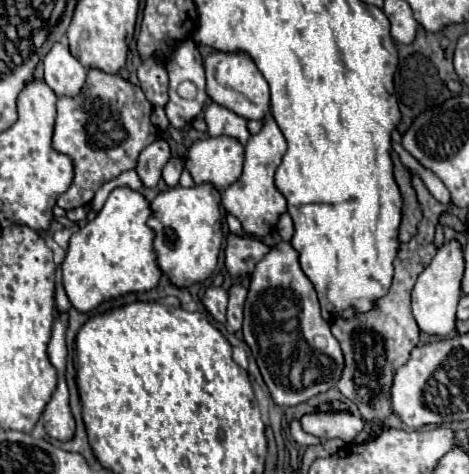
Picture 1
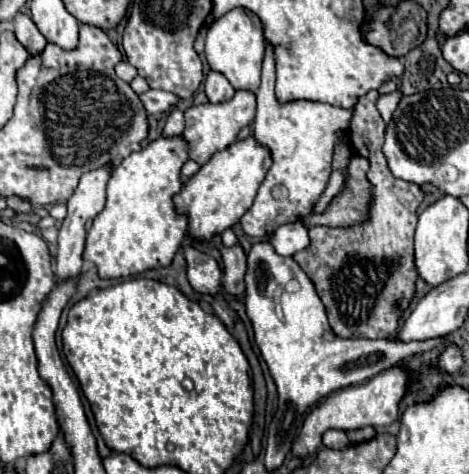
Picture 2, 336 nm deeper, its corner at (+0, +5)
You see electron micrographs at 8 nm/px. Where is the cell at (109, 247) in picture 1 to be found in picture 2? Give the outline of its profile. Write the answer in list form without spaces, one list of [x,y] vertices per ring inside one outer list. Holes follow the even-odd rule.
[[[160,136],[150,144],[146,144],[142,150],[132,152],[116,166],[108,182],[106,206],[94,218],[94,224],[86,236],[86,250],[84,250],[84,260],[94,262],[102,278],[128,278],[152,268],[168,266],[172,262],[188,228],[188,218],[184,214],[178,214],[174,206],[174,196],[182,190],[180,170],[186,164],[186,160],[188,160],[188,144],[182,136],[170,138]]]

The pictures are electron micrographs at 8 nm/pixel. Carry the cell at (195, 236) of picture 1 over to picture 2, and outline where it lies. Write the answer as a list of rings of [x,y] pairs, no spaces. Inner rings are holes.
[[[254,136],[236,140],[226,150],[214,154],[174,198],[176,210],[188,216],[190,236],[210,240],[214,234],[222,234],[226,228],[234,226],[252,206],[266,170],[270,168],[270,162],[270,150],[266,150],[266,146],[262,146]]]

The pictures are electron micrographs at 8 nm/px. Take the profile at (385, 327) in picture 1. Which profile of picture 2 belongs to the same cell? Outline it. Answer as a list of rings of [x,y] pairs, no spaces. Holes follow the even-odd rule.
[[[370,90],[368,94],[359,98],[354,110],[354,118],[350,124],[348,138],[350,142],[362,142],[362,156],[368,158],[370,170],[366,172],[366,178],[370,182],[370,214],[364,222],[358,222],[348,228],[328,228],[328,226],[314,226],[308,230],[310,234],[310,246],[306,250],[300,250],[294,254],[294,260],[300,264],[300,268],[306,272],[306,276],[312,280],[318,296],[322,298],[328,322],[334,334],[354,334],[354,324],[376,324],[376,334],[394,334],[398,330],[398,320],[402,312],[410,306],[414,296],[414,282],[416,282],[416,266],[414,266],[414,228],[418,222],[416,208],[424,198],[424,192],[420,186],[398,180],[390,174],[386,166],[386,158],[382,154],[384,144],[384,130],[386,124],[380,118],[376,110],[376,98],[378,90]]]

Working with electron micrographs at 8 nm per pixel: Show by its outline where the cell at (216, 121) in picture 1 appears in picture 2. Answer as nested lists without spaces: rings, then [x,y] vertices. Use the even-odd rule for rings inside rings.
[[[210,70],[206,80],[204,80],[204,90],[206,90],[206,96],[210,102],[226,102],[234,96],[234,88],[232,84],[220,74],[220,72],[214,72]]]

